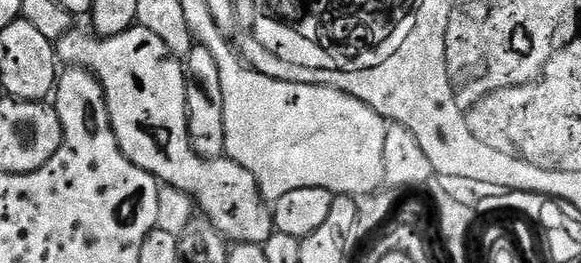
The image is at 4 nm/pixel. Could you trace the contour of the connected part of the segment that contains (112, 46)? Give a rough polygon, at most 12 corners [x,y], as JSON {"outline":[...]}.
{"outline":[[139,25],[76,39],[121,153],[233,244],[272,212],[250,169],[192,148],[186,67]]}

